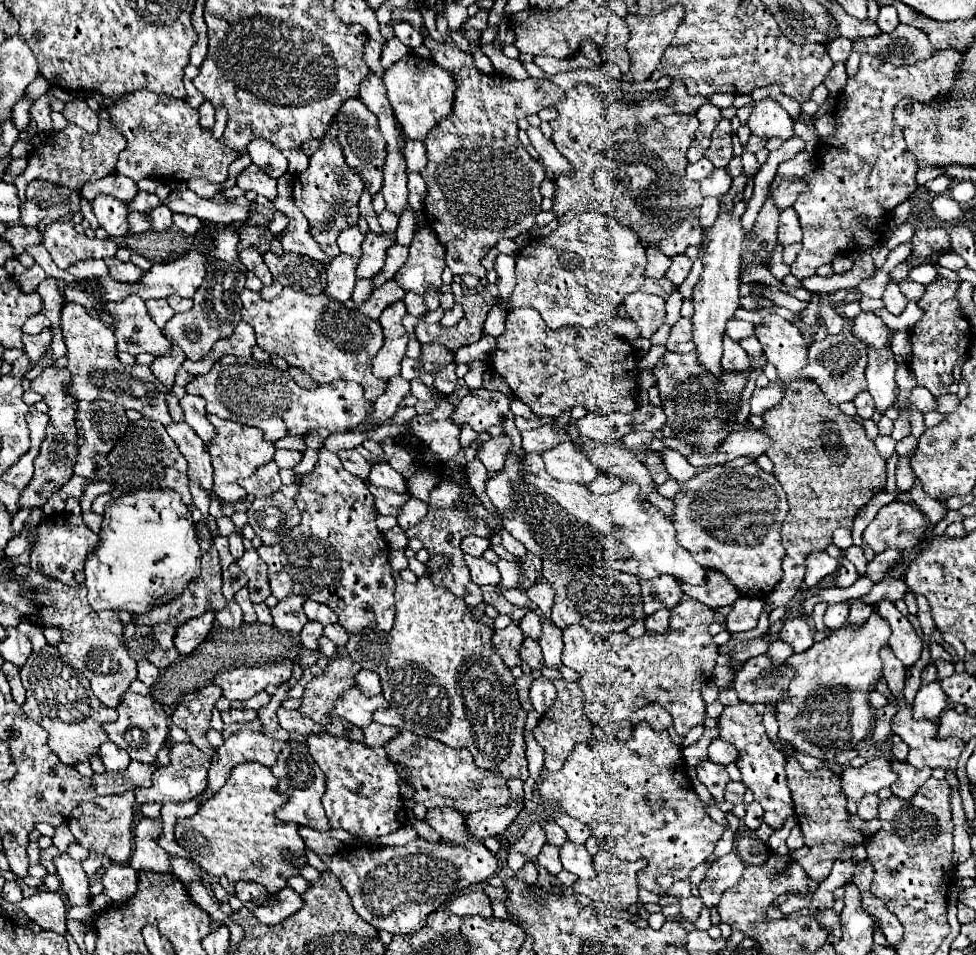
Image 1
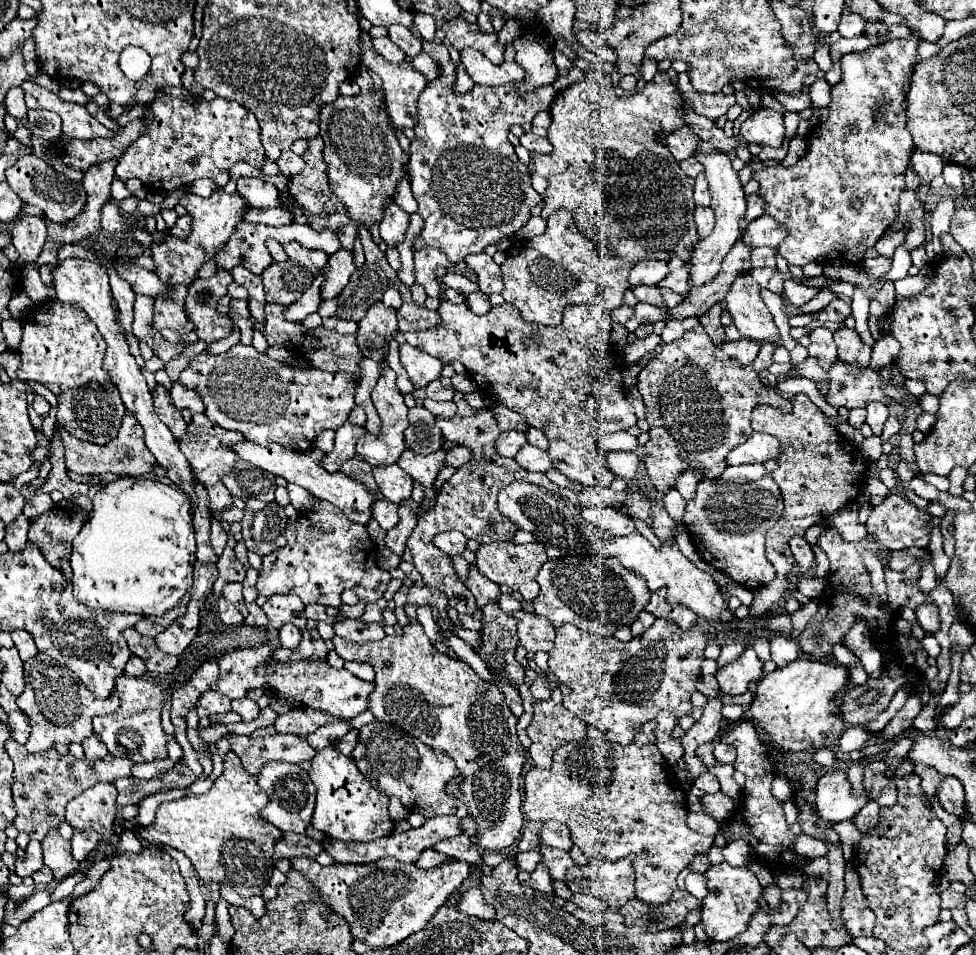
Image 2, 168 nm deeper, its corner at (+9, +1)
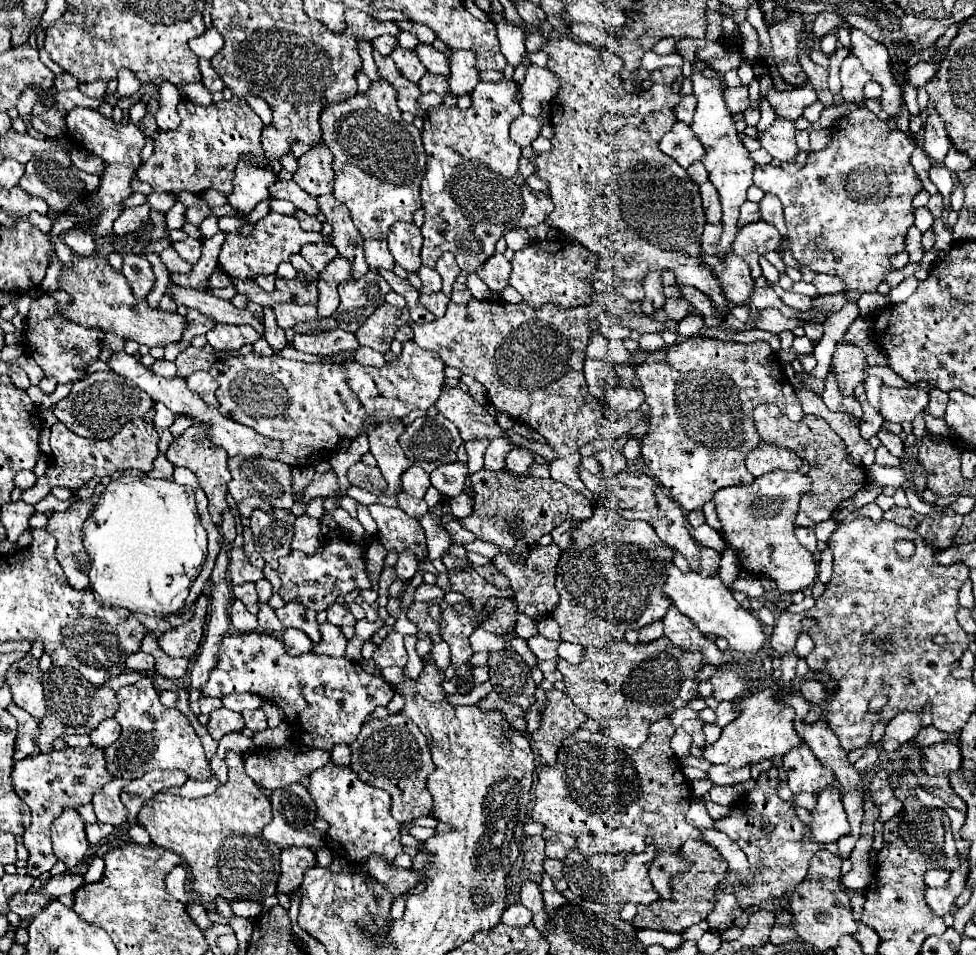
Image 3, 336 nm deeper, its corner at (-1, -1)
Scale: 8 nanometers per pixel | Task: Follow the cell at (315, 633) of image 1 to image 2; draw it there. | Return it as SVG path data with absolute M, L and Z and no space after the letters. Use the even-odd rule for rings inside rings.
M284 624L278 630L278 634L280 634L280 644L284 648L296 648L298 642L300 642L300 638L302 638L302 632L296 626L292 626L292 624Z

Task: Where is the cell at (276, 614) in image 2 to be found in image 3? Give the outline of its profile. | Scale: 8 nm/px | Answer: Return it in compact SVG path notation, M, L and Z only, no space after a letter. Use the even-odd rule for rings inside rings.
M286 602L282 608L276 610L276 616L280 618L280 622L288 628L298 628L302 630L306 636L310 636L312 642L320 640L320 632L318 632L318 622L316 622L316 612L310 608L304 608L298 602Z

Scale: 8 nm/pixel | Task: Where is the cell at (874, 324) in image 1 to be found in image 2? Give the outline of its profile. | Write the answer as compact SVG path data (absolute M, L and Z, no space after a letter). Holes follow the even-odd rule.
M846 326L838 328L834 332L834 342L838 346L838 360L844 364L856 364L860 368L866 368L870 364L872 348L866 346L856 330L850 330Z

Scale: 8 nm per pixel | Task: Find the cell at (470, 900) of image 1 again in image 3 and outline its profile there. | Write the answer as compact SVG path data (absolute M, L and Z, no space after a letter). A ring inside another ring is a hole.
M510 904L500 918L500 922L508 926L528 926L530 920L532 920L532 912L522 904Z

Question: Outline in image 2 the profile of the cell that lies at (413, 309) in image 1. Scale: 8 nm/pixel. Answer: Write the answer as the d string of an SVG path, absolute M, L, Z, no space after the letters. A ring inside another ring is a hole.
M388 288L388 290L384 292L382 302L384 302L386 306L390 306L390 308L396 308L396 310L402 306L402 300L400 300L400 294L398 294L396 288Z

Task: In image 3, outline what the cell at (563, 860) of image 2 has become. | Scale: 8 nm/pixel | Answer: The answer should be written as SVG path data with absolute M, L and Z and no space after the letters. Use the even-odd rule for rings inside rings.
M546 858L546 860L544 860L544 872L552 876L554 888L556 888L558 892L568 890L568 884L564 882L564 876L562 876L562 868L564 868L564 862L562 862L562 860L552 860L552 858Z

